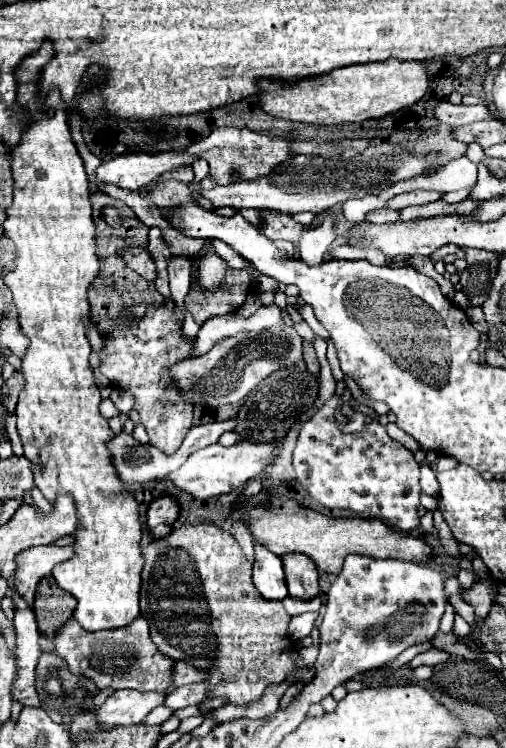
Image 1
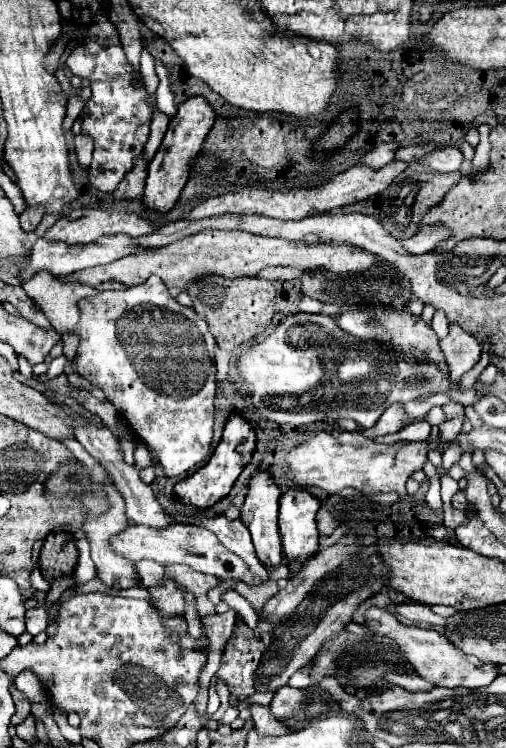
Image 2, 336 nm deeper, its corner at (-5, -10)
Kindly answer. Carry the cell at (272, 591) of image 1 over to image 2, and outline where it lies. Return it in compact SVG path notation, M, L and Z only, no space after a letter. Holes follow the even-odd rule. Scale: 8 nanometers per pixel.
M259 472L251 478L249 482L249 492L245 496L245 504L241 508L241 522L249 528L257 556L261 560L261 564L267 570L275 570L281 566L283 560L283 550L281 550L281 538L279 538L279 528L277 528L277 514L279 514L279 498L281 492L279 488L273 484L271 476L267 472Z

